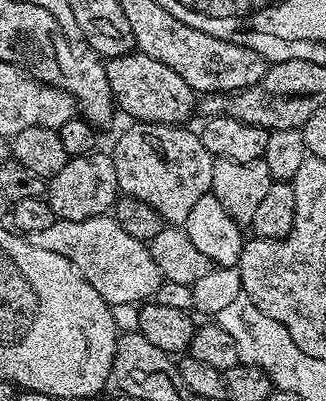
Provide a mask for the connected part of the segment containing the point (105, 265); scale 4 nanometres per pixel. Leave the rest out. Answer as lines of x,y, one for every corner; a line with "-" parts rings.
110,215
83,221
56,219
52,227
45,231
29,234
28,240
36,247
44,247
56,251
56,255
64,255
64,259
72,262
80,275
88,279
92,287
96,287
98,294
109,306
138,303
143,299
153,298
164,280
160,267
156,267
156,259
152,259
149,244
128,235

